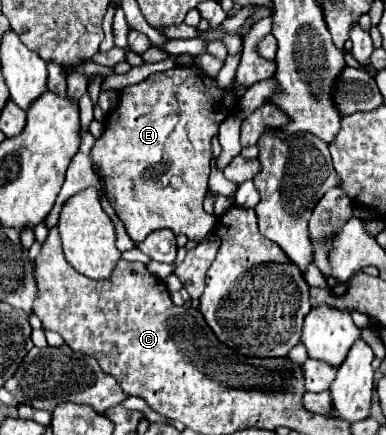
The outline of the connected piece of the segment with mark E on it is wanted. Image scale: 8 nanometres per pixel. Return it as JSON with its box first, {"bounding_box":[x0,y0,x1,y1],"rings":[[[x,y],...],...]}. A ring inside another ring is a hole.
{"bounding_box":[91,16,273,244],"rings":[[[271,16],[251,26],[244,37],[243,56],[231,88],[219,88],[197,66],[175,66],[119,90],[119,104],[105,118],[105,132],[95,142],[91,158],[101,166],[107,198],[135,244],[143,242],[147,232],[159,228],[187,234],[199,242],[213,230],[215,220],[203,210],[213,160],[211,140],[217,136],[219,124],[233,114],[239,100],[237,88],[249,88],[273,76],[273,64],[257,54],[257,44],[271,33],[271,28]]]}

